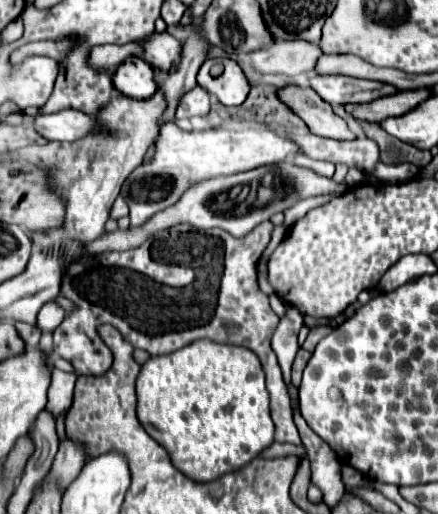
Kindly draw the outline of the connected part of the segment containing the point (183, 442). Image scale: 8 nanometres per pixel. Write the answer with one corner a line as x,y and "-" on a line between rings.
194,341
170,355
160,355
160,357
152,357
150,361
146,361
142,365
142,371
138,375
136,381
136,393
138,393
138,419
142,423
142,427
150,433
150,437
154,437
162,447
166,447
172,463
192,481
198,483
206,483
206,481
214,481
226,473
234,473
238,469
242,469
244,465
248,465
254,457
258,457
266,447
270,447
274,443
274,423
270,417
270,395
266,389
266,377
262,371
262,365
258,361
258,355
254,355
250,349
246,347
234,347
234,345
218,345
212,341

